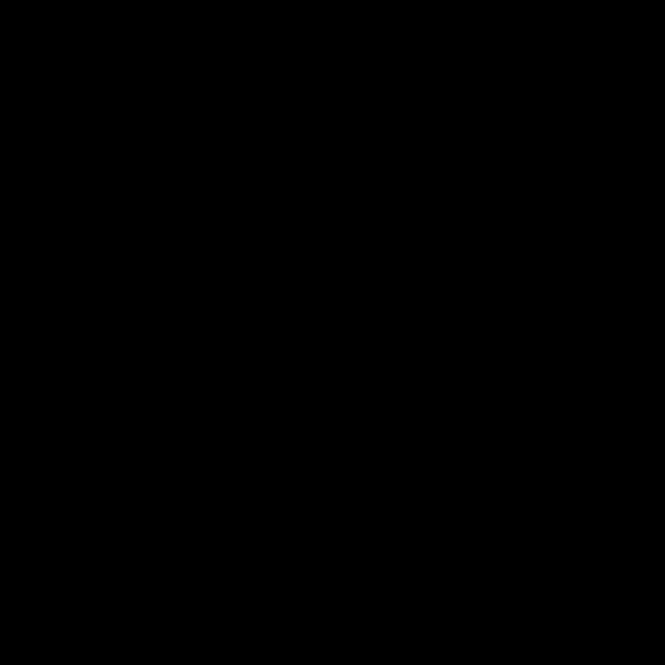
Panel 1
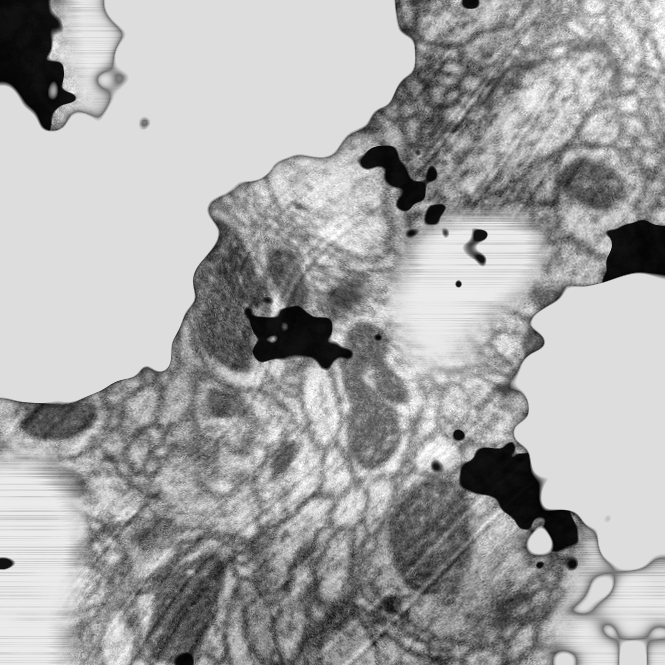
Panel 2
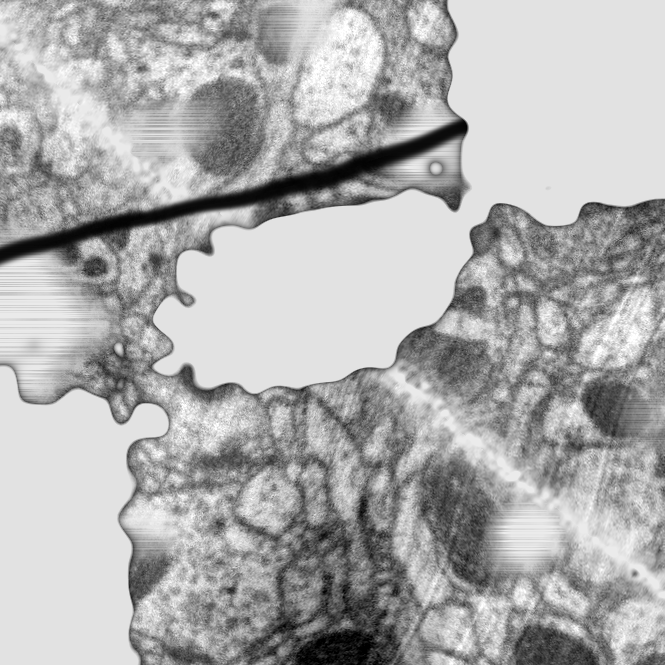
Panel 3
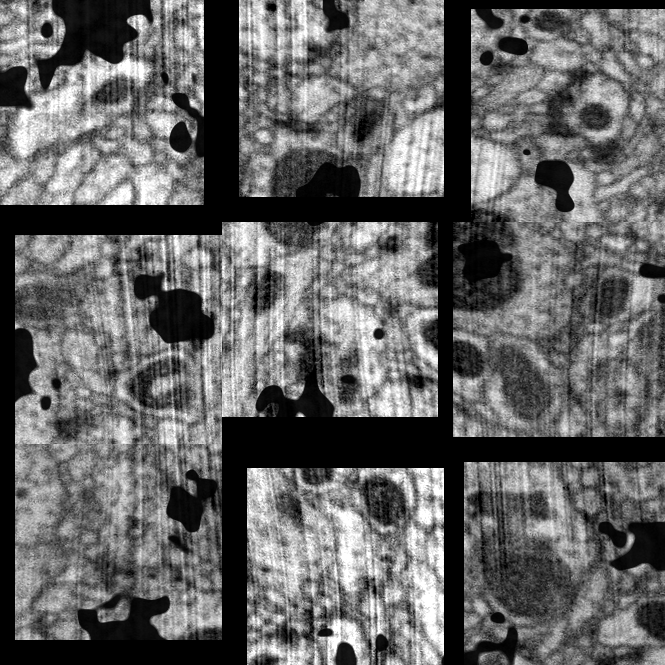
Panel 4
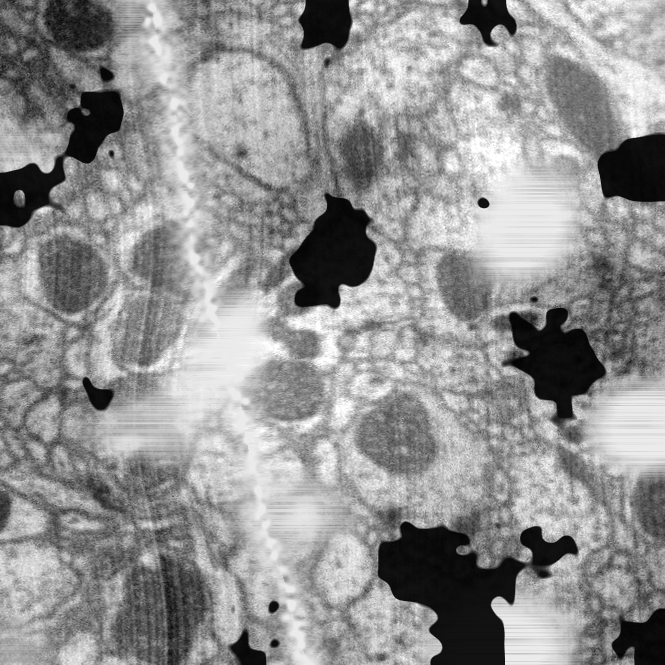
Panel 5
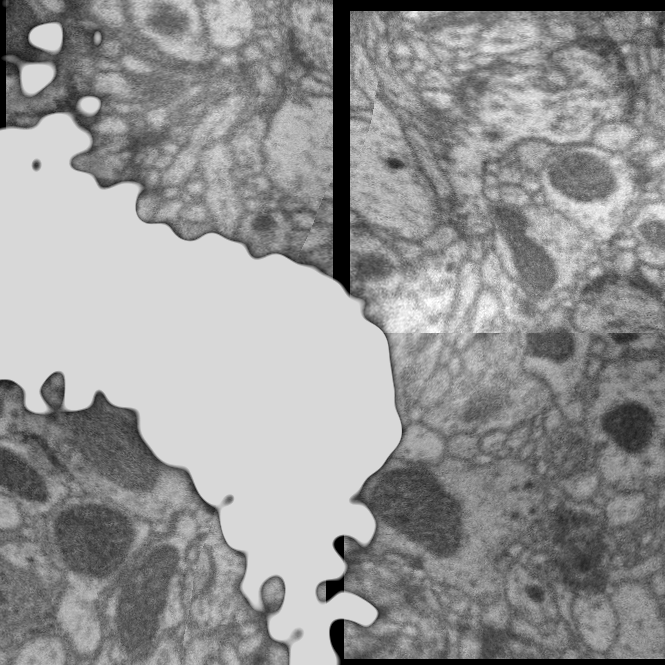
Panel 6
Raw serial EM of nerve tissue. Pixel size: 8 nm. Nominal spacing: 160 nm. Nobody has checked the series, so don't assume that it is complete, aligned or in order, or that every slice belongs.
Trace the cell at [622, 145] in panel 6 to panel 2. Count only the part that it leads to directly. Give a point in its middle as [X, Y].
[602, 127]

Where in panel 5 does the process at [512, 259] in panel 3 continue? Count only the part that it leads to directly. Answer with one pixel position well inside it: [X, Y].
[75, 359]

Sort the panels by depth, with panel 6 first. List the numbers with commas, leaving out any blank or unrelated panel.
6, 2, 5, 3, 4

